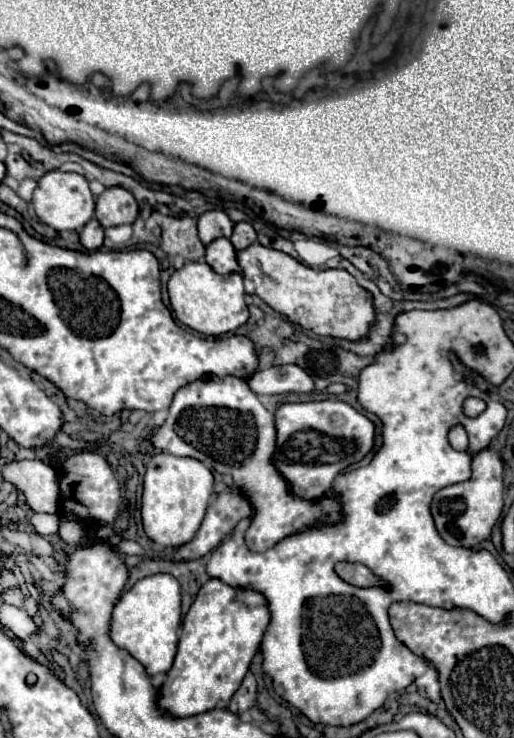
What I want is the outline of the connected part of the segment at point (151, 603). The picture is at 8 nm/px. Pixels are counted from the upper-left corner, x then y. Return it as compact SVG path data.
M150 575L144 577L140 581L136 581L132 585L132 589L128 589L126 593L122 593L122 597L118 599L118 603L114 605L112 611L112 619L110 619L110 639L116 647L128 651L132 657L136 657L146 673L158 675L158 673L166 673L172 667L174 655L176 655L176 643L178 643L178 633L176 629L180 627L180 585L172 575Z

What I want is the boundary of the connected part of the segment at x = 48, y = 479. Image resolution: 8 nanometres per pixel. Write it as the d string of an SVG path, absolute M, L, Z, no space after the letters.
M24 461L24 469L4 469L4 481L10 481L16 489L26 491L30 487L30 509L36 513L58 513L60 483L58 473L38 461Z

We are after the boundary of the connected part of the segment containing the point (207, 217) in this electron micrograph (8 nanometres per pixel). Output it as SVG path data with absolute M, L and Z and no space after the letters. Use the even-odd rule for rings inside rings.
M206 211L198 217L198 235L204 245L218 237L230 237L234 223L222 211Z

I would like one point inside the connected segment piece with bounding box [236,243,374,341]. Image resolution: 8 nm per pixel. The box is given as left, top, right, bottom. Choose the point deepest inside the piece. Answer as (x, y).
(330, 302)

